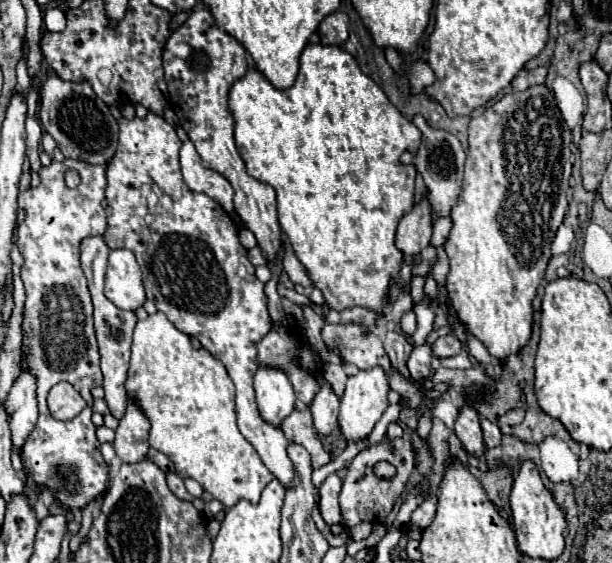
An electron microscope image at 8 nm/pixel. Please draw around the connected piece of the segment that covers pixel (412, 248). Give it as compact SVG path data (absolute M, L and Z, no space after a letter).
M426 197L420 205L404 215L396 229L396 247L402 251L404 261L412 261L414 255L420 255L424 247L428 247L432 237L432 215L430 207L426 207Z

